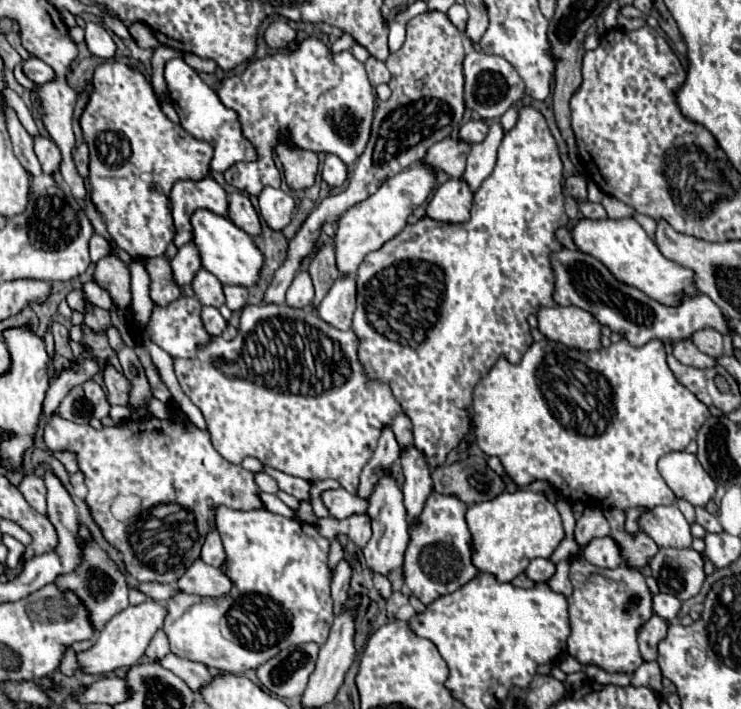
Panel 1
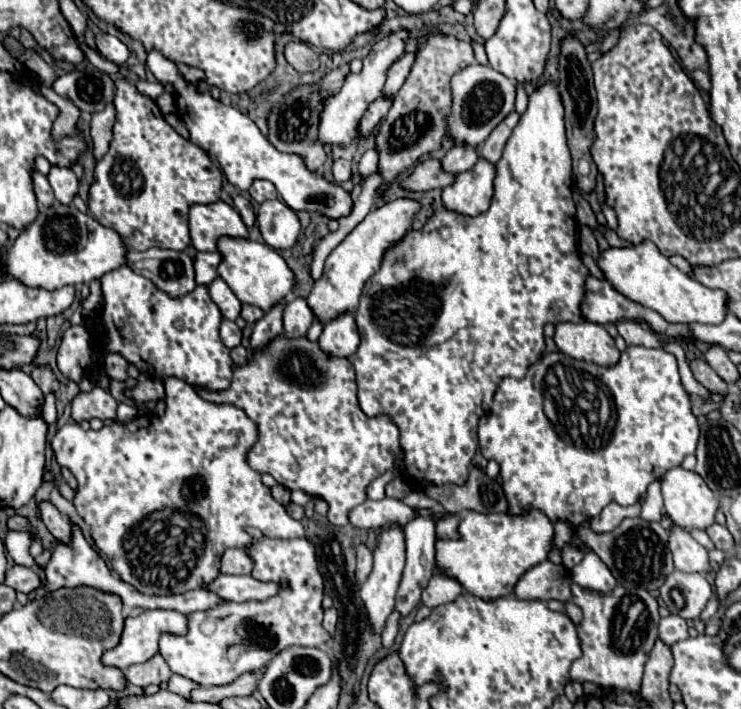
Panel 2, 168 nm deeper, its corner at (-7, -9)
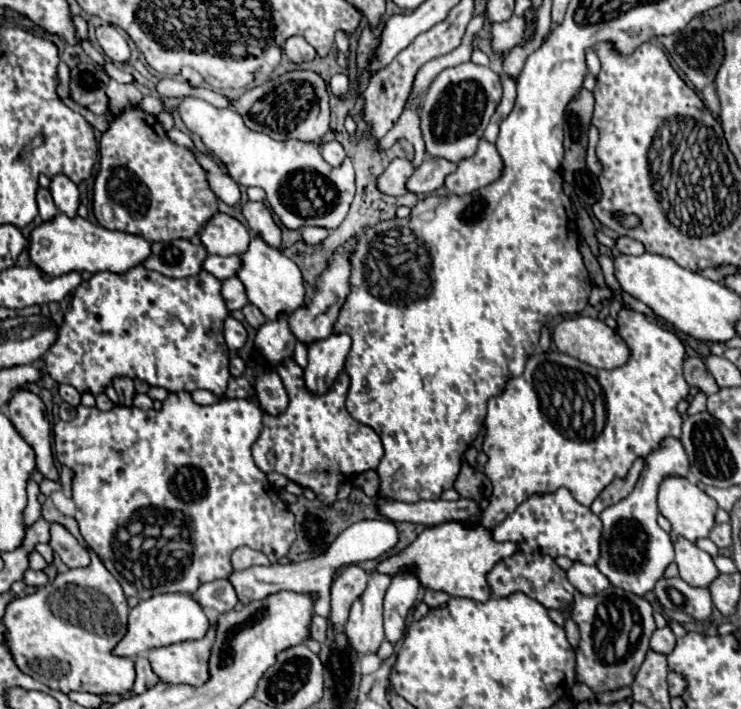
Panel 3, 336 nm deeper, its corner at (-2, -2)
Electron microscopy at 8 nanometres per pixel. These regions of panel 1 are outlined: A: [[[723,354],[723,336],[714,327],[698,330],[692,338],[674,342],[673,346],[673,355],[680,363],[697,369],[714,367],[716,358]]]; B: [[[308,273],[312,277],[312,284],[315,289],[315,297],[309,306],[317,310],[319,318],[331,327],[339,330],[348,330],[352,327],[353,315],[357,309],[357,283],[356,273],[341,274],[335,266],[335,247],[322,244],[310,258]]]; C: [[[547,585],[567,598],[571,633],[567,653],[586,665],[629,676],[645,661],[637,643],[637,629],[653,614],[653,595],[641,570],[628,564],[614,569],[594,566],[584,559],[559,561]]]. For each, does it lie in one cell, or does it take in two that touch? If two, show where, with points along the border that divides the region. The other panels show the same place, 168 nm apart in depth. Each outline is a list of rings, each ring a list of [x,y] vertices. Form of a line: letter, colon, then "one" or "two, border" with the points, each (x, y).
A: two, border (692, 338), (691, 341), (695, 346), (715, 358)
B: two, border (340, 273), (321, 299), (317, 309)
C: two, border (570, 562), (568, 576), (572, 585), (572, 592), (568, 598)

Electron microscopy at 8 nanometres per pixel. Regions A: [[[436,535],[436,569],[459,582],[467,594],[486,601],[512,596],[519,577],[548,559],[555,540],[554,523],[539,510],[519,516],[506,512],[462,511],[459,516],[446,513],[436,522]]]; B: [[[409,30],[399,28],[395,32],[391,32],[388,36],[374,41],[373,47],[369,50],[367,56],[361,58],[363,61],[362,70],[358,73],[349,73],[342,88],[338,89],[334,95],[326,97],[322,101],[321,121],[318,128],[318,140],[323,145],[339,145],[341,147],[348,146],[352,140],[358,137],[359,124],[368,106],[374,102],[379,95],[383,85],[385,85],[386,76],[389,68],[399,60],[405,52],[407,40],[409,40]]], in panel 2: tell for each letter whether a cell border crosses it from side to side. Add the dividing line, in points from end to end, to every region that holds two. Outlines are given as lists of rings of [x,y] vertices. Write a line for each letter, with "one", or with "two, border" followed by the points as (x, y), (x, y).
A: two, border (459, 516), (459, 523), (456, 526), (458, 536), (438, 538)
B: one

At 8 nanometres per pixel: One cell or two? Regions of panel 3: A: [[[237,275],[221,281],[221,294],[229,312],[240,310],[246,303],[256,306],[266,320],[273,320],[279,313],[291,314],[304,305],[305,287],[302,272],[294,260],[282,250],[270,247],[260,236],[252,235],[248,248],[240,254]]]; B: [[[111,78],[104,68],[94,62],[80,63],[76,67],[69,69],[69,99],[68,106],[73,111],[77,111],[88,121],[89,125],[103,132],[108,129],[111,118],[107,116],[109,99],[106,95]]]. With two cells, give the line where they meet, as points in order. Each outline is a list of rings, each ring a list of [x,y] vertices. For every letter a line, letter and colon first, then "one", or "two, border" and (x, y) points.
A: two, border (237, 276), (243, 285), (245, 296), (249, 301)
B: two, border (69, 99), (73, 99), (95, 114), (106, 114)

